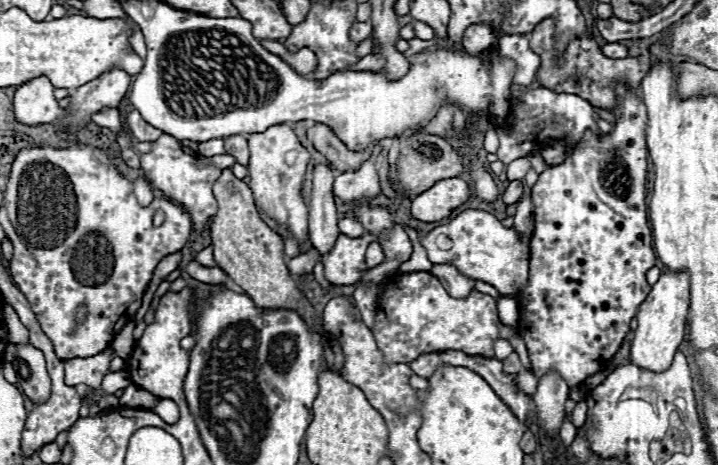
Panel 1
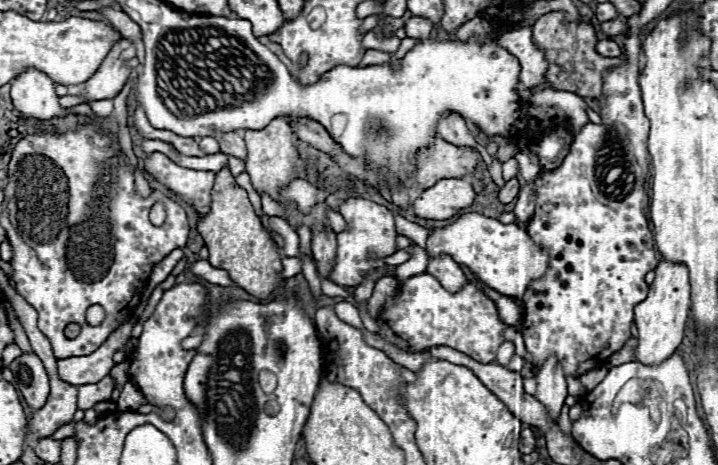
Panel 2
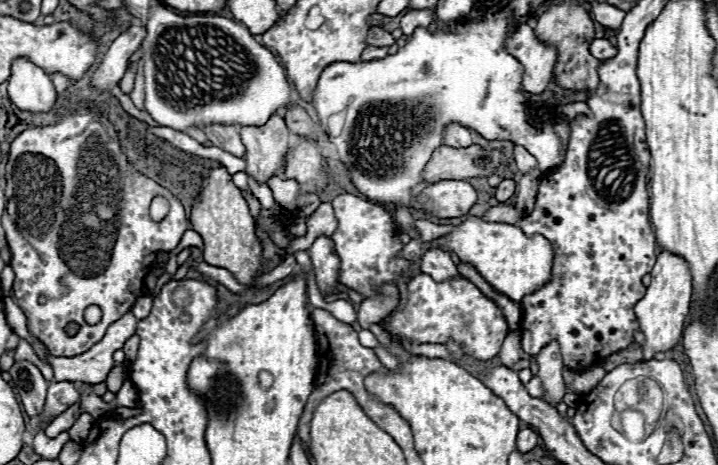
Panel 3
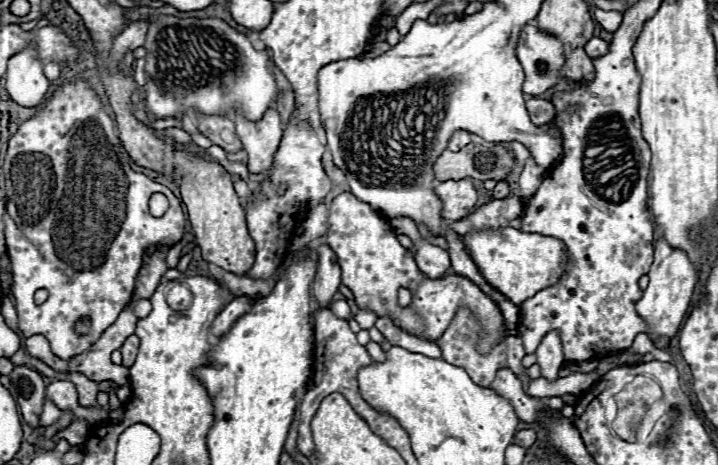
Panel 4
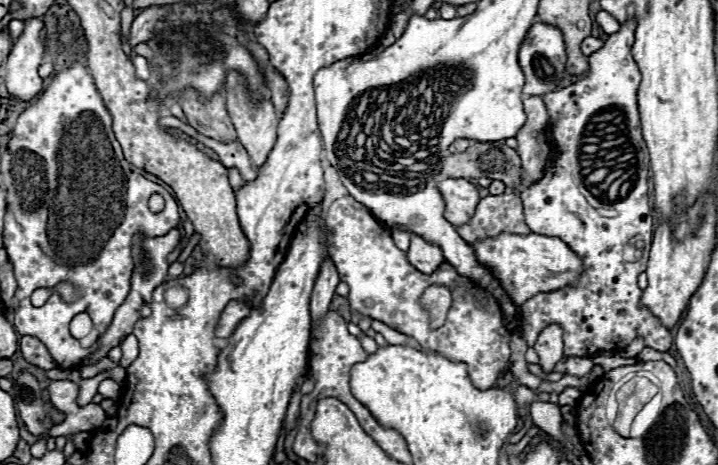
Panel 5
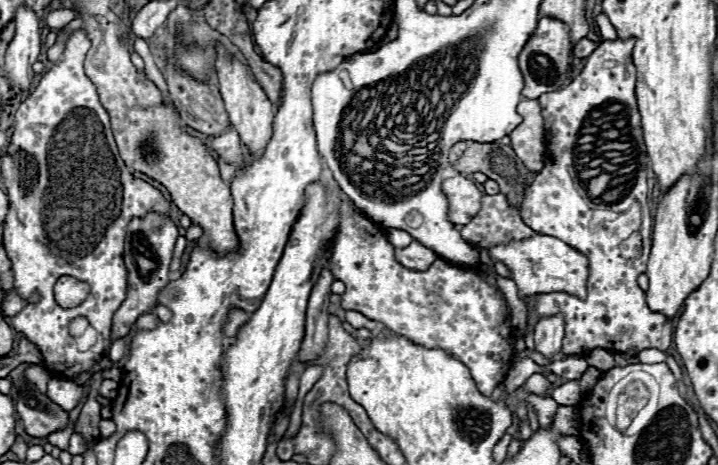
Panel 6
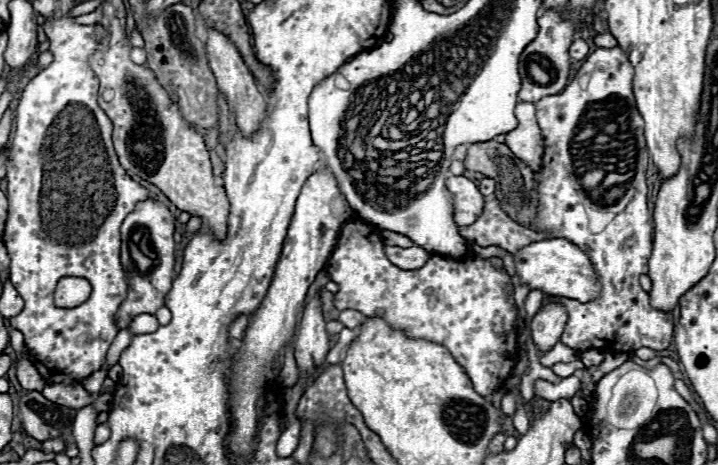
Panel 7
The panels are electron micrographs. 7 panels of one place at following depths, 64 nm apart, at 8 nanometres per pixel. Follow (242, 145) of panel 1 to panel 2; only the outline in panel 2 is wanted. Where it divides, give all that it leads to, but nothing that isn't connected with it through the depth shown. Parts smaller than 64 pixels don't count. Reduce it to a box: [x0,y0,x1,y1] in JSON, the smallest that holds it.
[214,132,246,160]

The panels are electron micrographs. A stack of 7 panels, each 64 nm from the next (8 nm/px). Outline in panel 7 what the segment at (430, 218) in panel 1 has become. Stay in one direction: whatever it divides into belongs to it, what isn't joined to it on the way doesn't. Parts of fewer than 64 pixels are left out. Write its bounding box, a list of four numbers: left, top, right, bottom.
[446,176,484,226]

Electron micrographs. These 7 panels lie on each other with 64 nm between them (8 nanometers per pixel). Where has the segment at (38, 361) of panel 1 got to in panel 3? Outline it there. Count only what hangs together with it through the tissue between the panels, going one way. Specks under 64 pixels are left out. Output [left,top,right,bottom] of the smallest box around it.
[10,362,48,418]

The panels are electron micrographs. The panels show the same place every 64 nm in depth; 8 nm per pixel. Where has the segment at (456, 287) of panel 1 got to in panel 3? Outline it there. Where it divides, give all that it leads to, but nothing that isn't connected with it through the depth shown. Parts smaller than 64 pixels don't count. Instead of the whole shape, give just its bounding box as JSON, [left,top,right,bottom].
[420,248,458,282]

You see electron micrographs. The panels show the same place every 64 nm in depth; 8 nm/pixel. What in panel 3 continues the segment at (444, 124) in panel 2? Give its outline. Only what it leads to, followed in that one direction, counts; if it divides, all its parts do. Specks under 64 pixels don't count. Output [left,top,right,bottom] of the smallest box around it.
[444,124,472,148]

